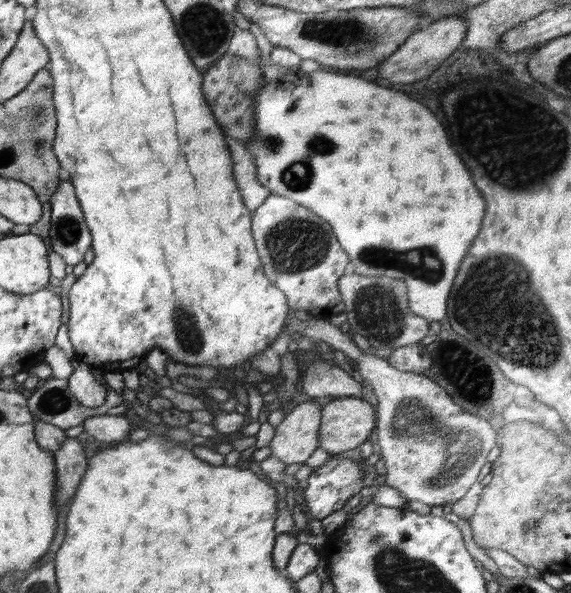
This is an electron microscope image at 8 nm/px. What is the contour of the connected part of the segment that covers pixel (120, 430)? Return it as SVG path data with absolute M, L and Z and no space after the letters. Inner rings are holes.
M102 415L90 416L86 418L82 424L84 431L90 436L94 436L95 440L102 445L107 445L114 440L125 440L132 428L125 415Z

